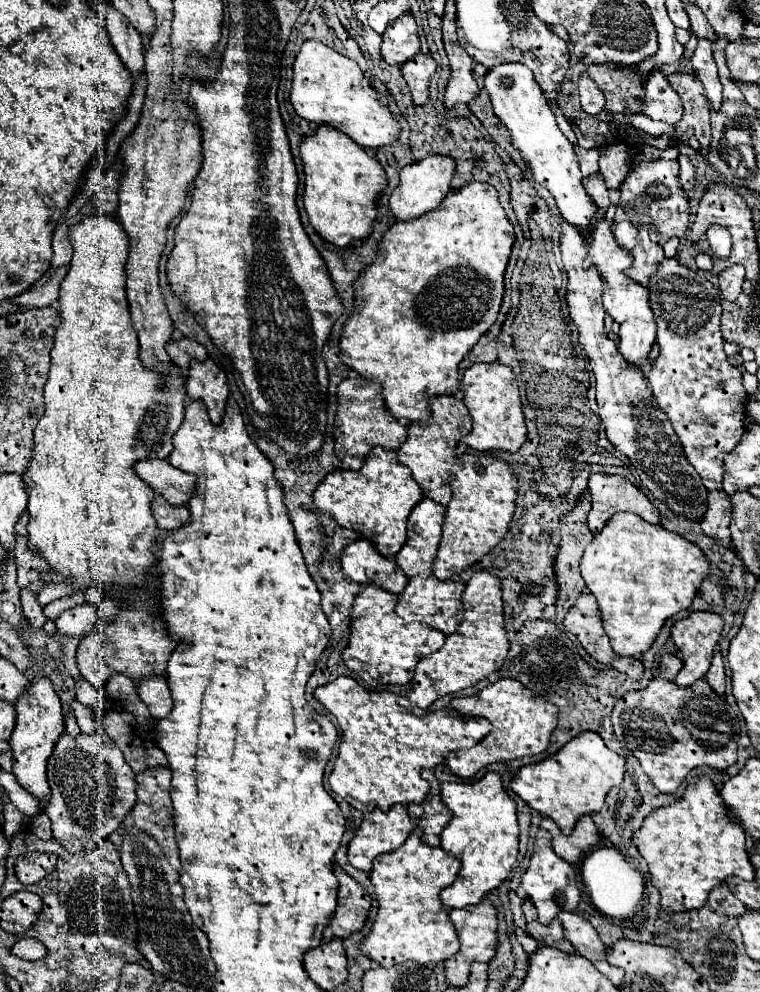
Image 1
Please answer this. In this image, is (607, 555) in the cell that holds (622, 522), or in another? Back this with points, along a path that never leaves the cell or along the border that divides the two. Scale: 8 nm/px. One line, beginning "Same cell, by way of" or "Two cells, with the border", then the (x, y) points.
Same cell, by way of (607, 551)

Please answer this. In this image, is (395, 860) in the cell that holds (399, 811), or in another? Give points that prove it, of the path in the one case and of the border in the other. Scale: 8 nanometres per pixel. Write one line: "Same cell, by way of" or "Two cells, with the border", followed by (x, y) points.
Two cells, with the border (370, 874), (375, 857), (398, 849), (405, 843), (407, 837), (413, 833), (416, 827)

